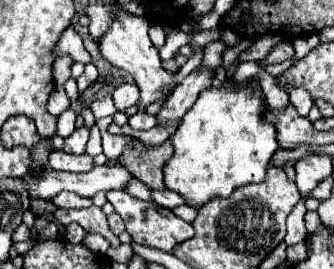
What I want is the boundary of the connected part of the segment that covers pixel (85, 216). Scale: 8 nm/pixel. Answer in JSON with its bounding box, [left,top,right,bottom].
[55,206,121,248]

